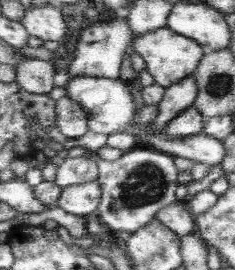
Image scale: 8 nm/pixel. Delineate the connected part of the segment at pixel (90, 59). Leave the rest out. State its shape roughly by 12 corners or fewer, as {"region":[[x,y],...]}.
{"region":[[127,17],[82,31],[70,69],[76,76],[120,79],[131,30]]}

